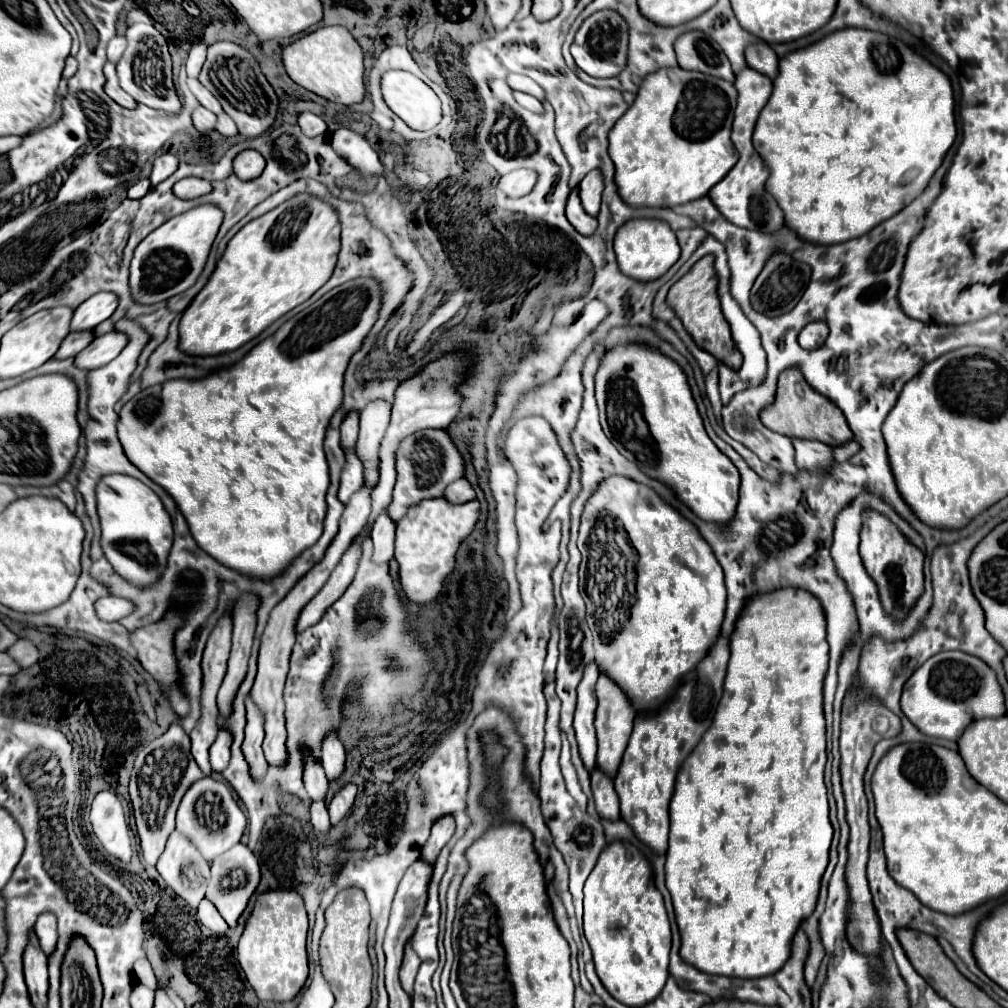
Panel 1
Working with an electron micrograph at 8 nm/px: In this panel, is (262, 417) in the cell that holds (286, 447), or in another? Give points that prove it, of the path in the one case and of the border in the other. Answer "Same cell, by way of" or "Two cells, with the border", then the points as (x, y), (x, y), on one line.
Same cell, by way of (283, 441), (271, 426)

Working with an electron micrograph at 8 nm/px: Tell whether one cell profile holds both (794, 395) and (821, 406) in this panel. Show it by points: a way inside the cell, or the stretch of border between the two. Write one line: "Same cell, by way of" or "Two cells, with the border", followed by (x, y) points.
Same cell, by way of (804, 405)

